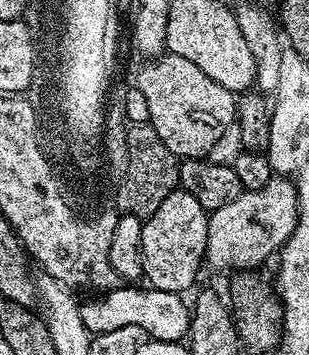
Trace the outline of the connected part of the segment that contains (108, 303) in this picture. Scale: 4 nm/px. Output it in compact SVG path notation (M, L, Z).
M123 287L112 289L109 293L95 296L95 301L83 300L80 305L80 319L84 319L84 327L91 335L104 331L117 331L119 327L144 327L147 338L153 339L157 333L179 333L185 338L190 332L192 309L189 304L182 302L183 298L177 293L160 291L150 287Z

